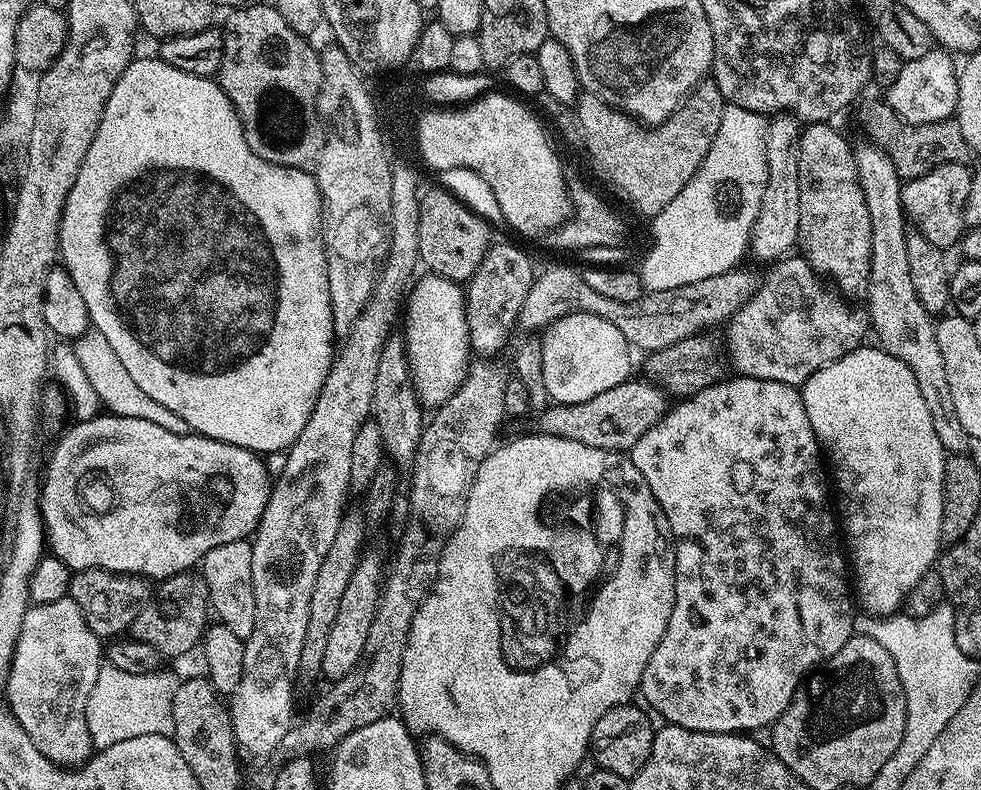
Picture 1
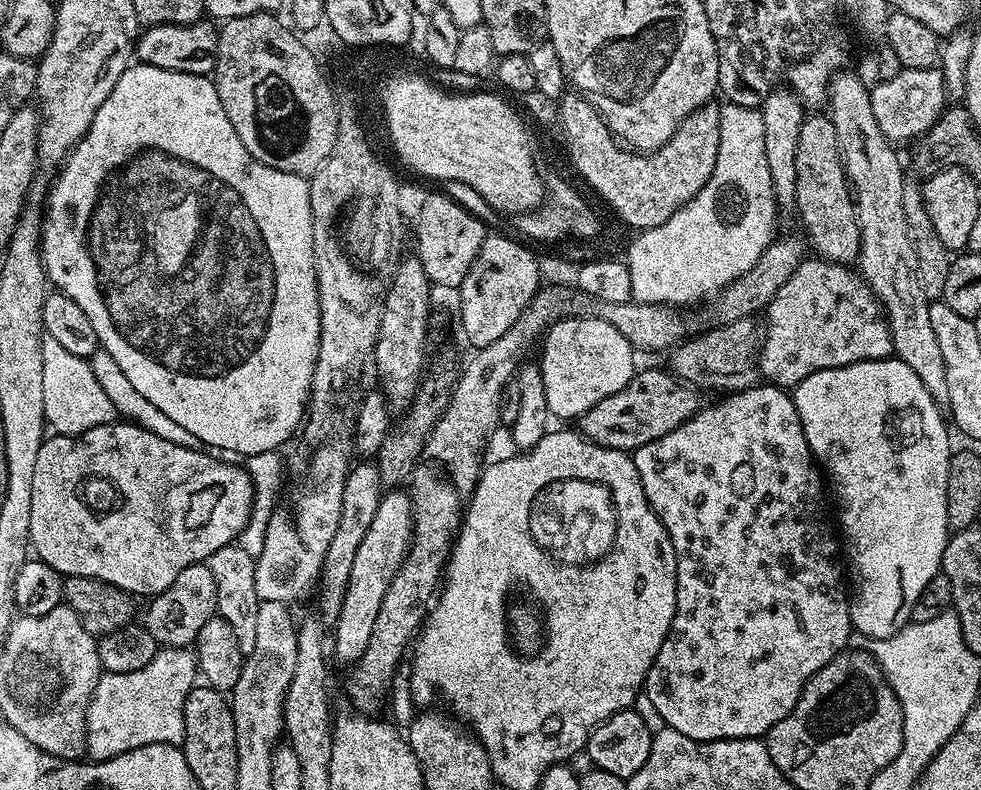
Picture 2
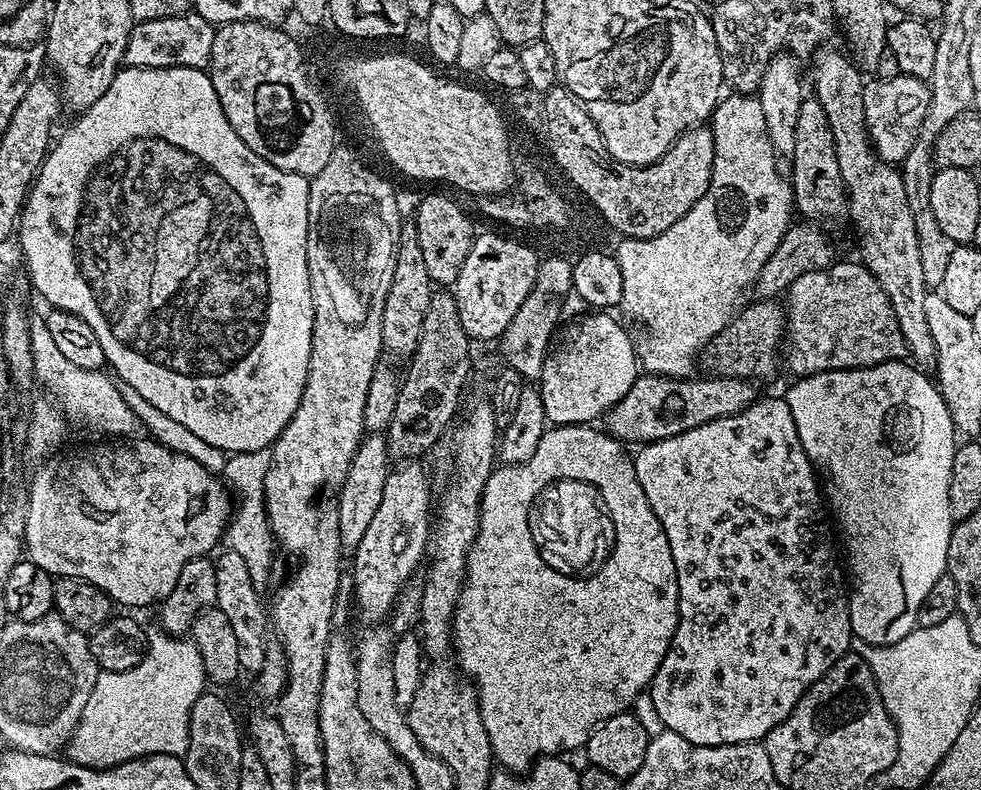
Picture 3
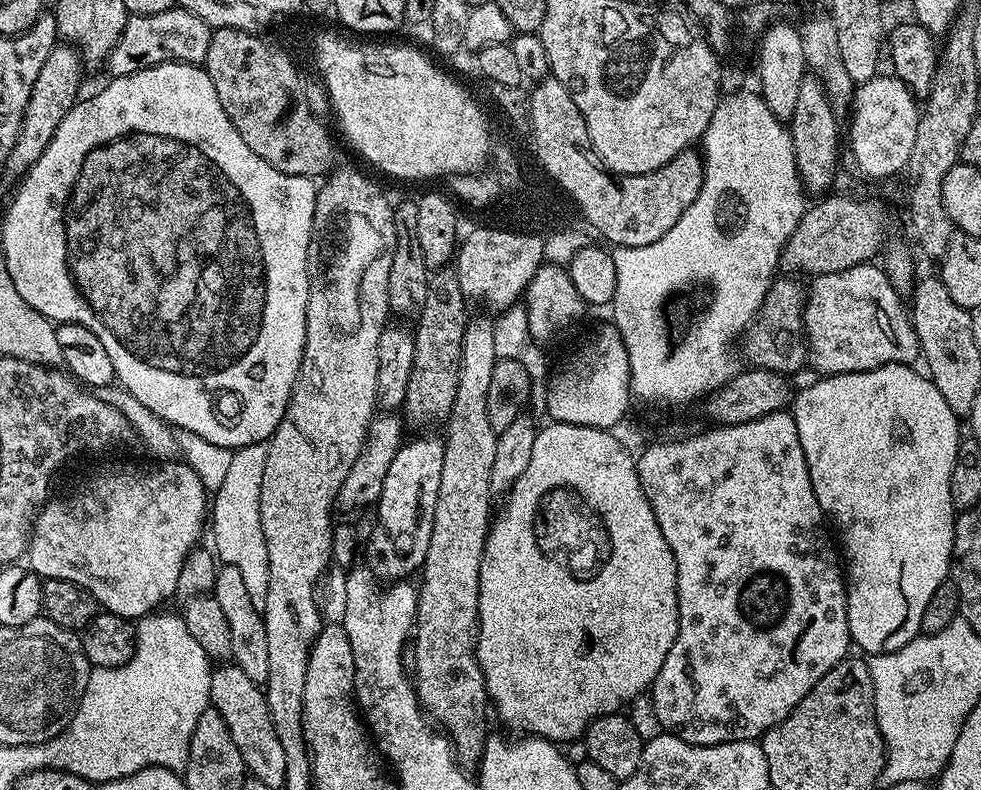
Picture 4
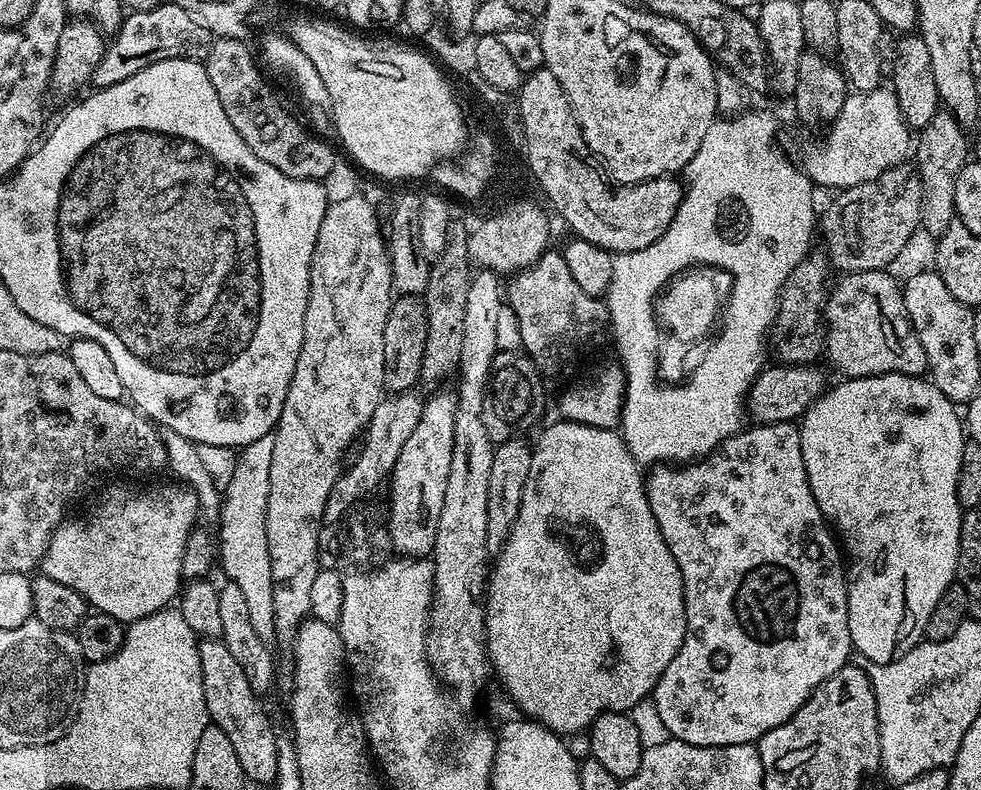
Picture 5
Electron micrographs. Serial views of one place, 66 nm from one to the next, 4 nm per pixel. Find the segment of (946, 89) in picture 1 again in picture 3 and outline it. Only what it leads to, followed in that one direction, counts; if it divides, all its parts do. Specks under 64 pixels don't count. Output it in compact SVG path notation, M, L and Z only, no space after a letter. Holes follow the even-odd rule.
M898 75L885 80L869 79L864 85L864 105L866 106L866 126L872 147L880 159L893 166L903 164L906 154L920 136L922 118L930 106L928 84L913 76Z

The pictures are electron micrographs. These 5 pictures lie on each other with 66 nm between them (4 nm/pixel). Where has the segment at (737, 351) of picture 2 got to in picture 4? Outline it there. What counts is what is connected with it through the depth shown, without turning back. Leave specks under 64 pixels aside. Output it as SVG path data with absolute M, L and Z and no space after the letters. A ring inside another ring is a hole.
M784 274L773 279L762 306L756 311L750 330L742 337L744 356L751 367L781 374L793 374L808 364L808 338L804 335L804 301L806 284L803 279Z

